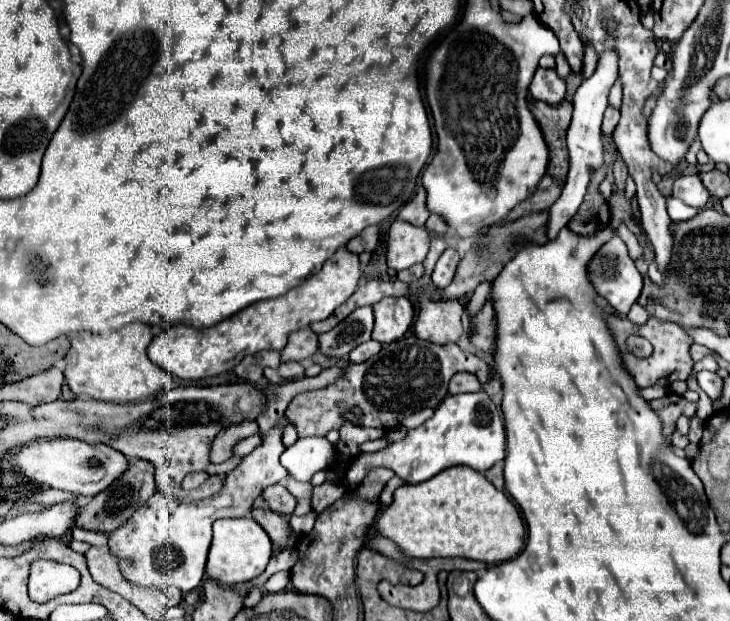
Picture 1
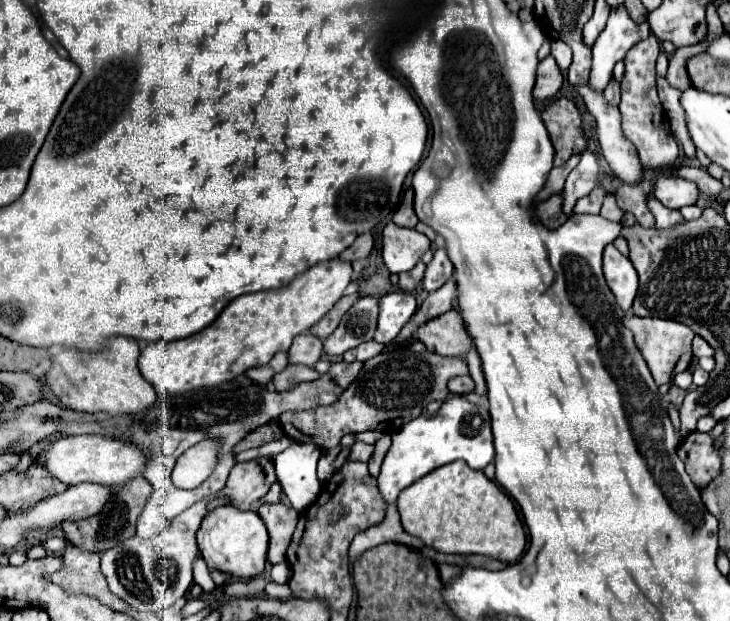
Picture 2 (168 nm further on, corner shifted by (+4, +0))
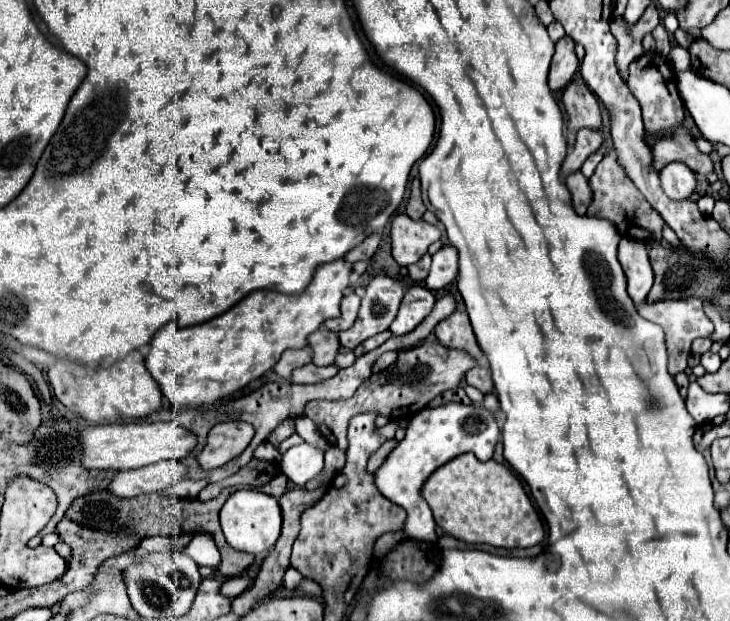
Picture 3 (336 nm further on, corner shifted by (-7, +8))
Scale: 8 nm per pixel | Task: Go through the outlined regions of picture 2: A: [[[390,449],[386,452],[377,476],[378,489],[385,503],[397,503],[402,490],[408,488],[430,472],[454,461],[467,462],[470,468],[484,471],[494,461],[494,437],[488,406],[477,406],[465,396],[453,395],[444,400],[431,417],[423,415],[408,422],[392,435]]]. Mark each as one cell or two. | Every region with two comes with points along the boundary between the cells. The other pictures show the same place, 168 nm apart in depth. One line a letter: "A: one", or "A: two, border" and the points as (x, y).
A: one

